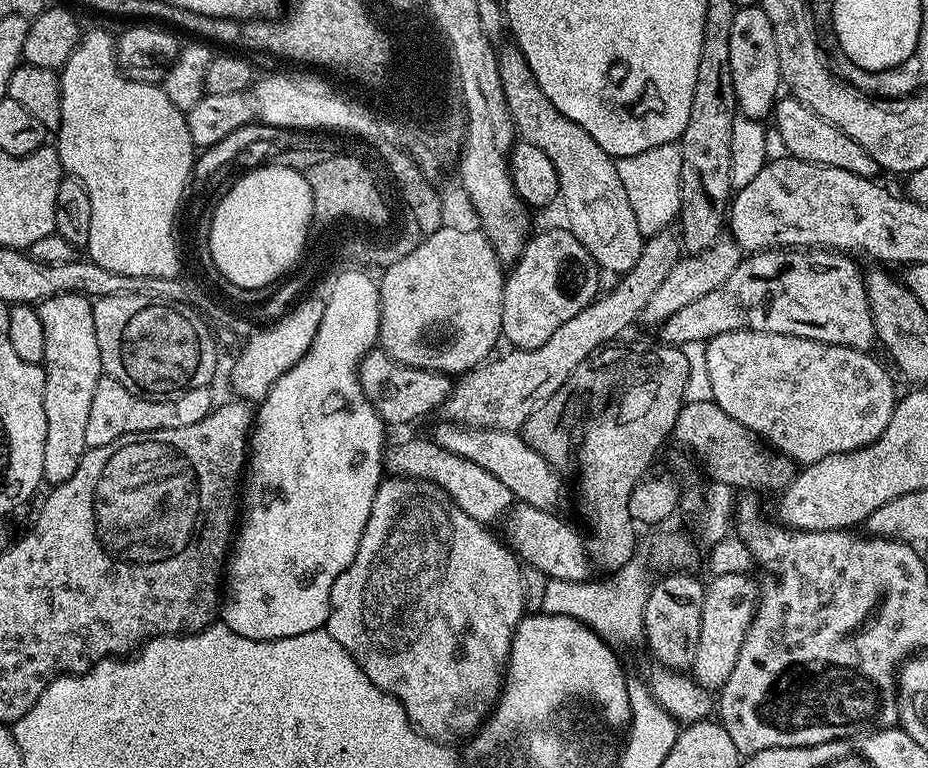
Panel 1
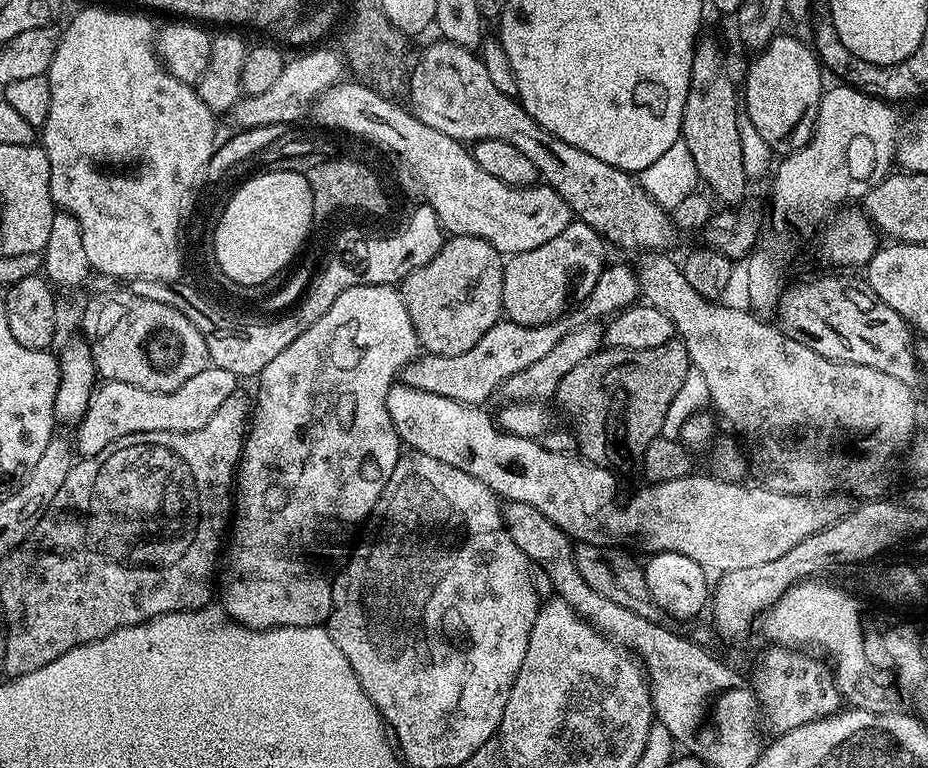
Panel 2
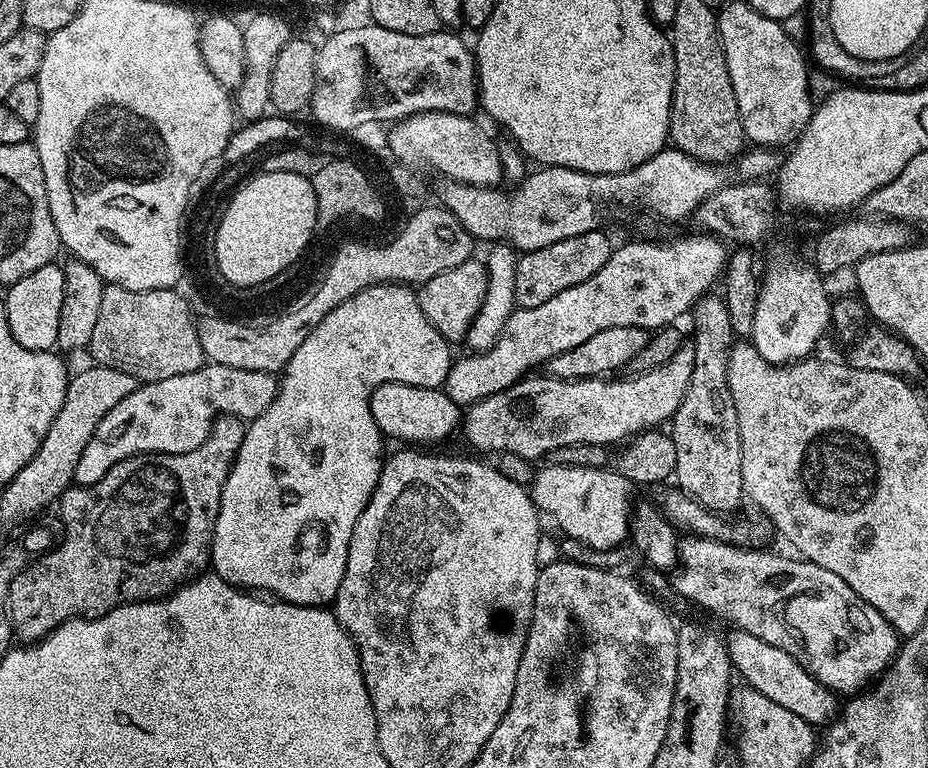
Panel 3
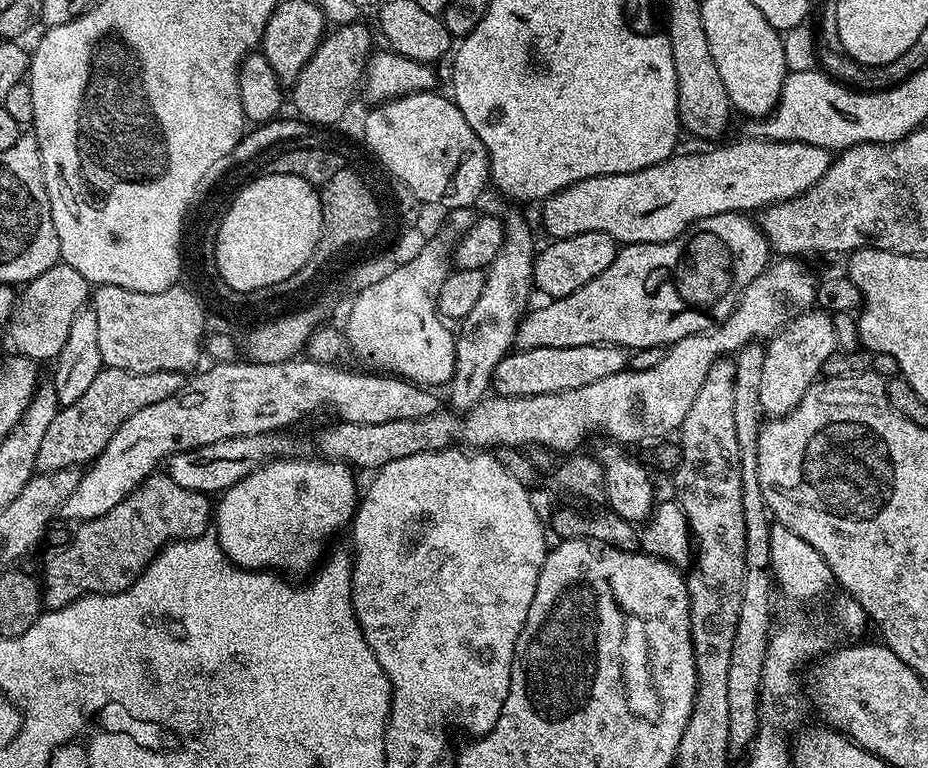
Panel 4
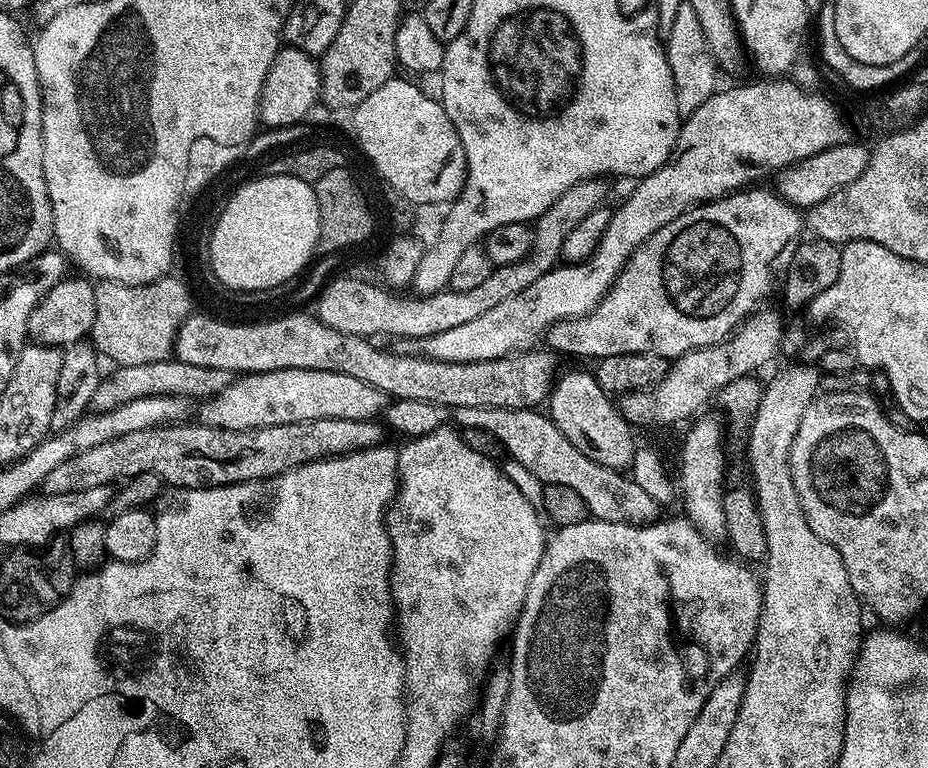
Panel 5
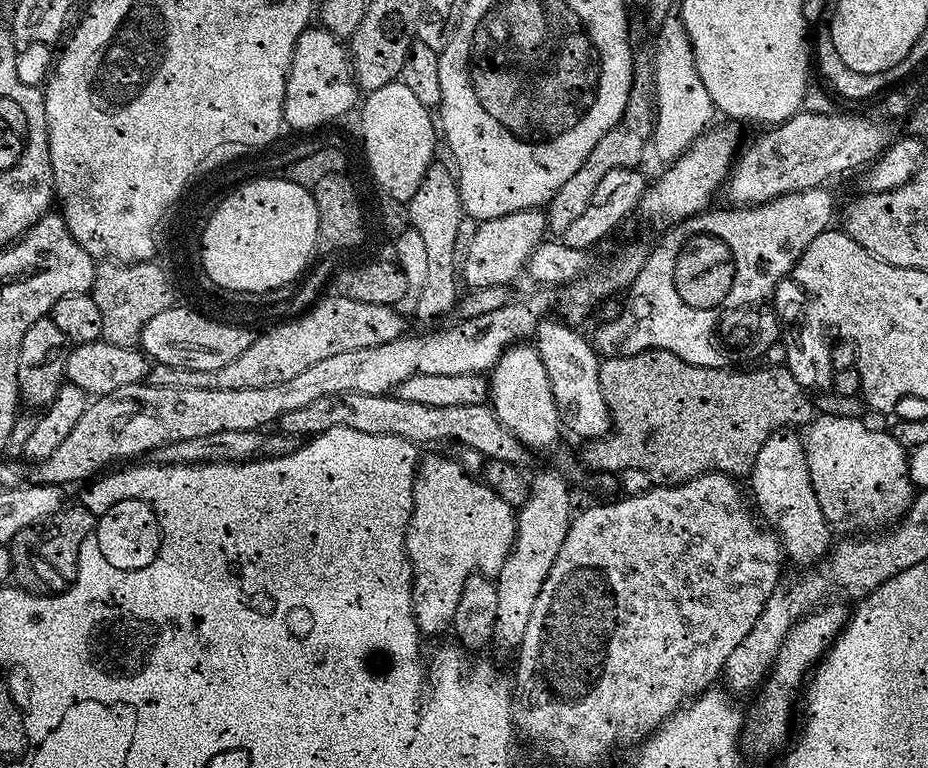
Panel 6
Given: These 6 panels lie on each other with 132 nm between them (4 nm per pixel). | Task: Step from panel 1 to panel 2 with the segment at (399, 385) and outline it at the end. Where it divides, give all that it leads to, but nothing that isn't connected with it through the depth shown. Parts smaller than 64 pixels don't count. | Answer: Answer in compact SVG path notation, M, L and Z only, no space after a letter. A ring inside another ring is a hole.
M502 318L470 350L463 354L434 356L431 354L417 355L416 359L404 367L402 382L414 390L426 390L426 394L440 394L442 398L454 398L454 402L463 404L483 405L492 395L499 393L507 380L514 378L520 370L534 366L568 333L569 321L561 318L549 324L538 326L522 326L514 321Z

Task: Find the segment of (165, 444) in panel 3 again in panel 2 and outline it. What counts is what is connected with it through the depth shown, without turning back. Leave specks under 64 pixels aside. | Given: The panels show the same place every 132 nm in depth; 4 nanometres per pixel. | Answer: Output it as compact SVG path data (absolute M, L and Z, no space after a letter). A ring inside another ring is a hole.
M209 366L202 374L194 374L190 382L182 382L173 392L142 390L142 386L130 386L130 382L104 380L93 392L86 406L86 414L75 425L74 448L81 457L93 456L110 442L126 438L130 434L147 432L189 432L198 430L210 422L210 414L238 391L238 378L230 370Z

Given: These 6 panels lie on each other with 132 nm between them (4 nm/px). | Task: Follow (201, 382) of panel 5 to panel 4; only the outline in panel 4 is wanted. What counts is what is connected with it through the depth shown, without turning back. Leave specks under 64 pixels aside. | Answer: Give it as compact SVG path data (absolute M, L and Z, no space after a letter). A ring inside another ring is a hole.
M101 368L98 378L94 378L86 394L82 394L78 402L63 405L57 411L54 422L46 426L42 446L38 446L36 472L57 472L91 464L98 454L102 454L106 442L114 438L114 430L118 430L118 426L122 426L130 414L142 410L142 406L154 406L154 402L163 402L165 398L170 398L170 394L178 394L185 379L185 373L170 370L134 374L117 368Z

